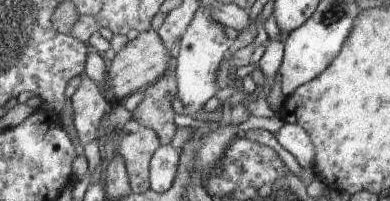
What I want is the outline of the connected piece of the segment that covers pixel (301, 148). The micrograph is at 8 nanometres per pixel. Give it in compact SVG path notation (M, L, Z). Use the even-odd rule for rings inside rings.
M283 123L276 131L275 139L278 144L294 157L299 166L313 170L315 152L307 132L296 123Z

